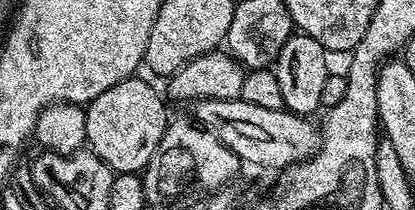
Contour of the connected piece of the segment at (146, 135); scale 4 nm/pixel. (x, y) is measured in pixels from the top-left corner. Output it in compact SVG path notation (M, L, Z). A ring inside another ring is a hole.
M133 75L122 83L114 83L110 91L102 91L102 95L89 101L84 109L87 148L95 157L102 159L102 163L109 165L113 174L143 174L154 151L158 151L158 143L162 143L162 135L170 120L164 106L165 98L156 94L154 86L138 78Z

